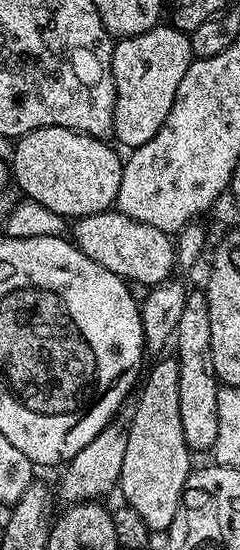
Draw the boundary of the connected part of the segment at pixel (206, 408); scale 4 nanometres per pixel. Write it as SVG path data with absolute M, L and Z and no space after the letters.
M203 290L188 291L186 305L182 309L182 317L178 317L178 325L174 336L174 358L178 365L178 409L182 413L182 437L186 437L189 452L211 452L218 441L218 393L221 384L216 378L214 369L214 353L210 353L210 309L208 297Z

